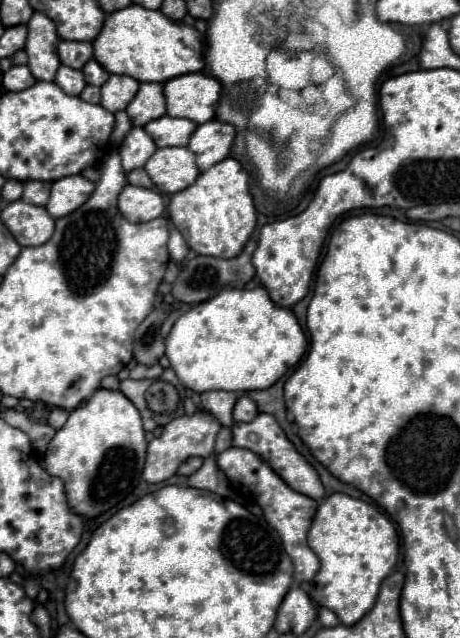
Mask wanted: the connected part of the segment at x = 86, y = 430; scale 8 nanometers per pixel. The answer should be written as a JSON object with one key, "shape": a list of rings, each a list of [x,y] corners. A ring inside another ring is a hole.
{"shape":[[[97,389],[89,401],[69,413],[67,423],[51,439],[49,449],[45,453],[45,469],[65,481],[67,499],[75,513],[83,517],[97,517],[117,505],[125,495],[129,495],[137,487],[145,463],[145,451],[147,441],[137,407],[121,391]]]}

